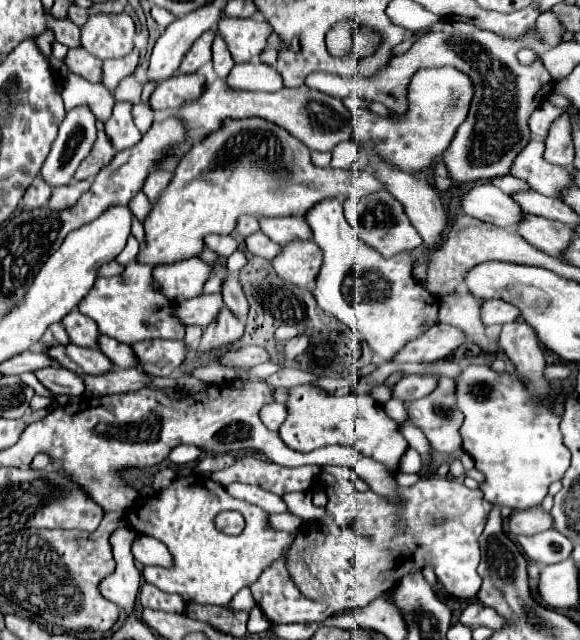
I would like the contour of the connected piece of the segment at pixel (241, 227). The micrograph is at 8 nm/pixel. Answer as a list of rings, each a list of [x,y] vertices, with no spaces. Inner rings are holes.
[[[240,216],[240,220],[236,222],[236,234],[240,234],[240,236],[248,236],[256,230],[260,230],[260,228],[258,228],[258,220],[254,216]]]

